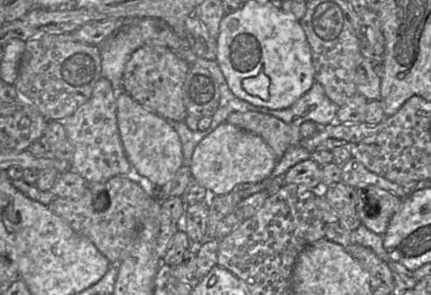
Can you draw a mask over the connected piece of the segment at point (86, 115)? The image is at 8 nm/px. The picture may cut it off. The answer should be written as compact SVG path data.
M105 77L96 83L91 98L66 119L60 121L67 138L74 146L70 169L90 182L101 182L118 175L128 175L132 166L127 160L120 138L117 121L117 96L111 82Z

